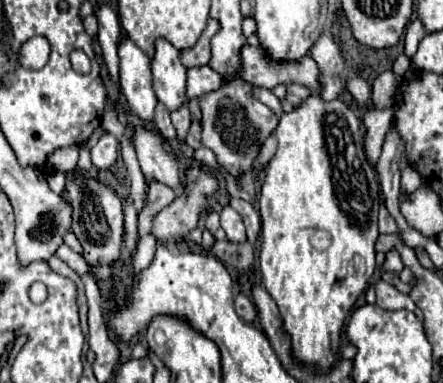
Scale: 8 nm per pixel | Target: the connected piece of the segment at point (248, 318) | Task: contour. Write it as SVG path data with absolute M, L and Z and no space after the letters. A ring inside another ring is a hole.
M240 293L236 297L236 313L246 321L246 323L252 323L256 319L256 307L252 303L250 297L246 297L244 293Z

